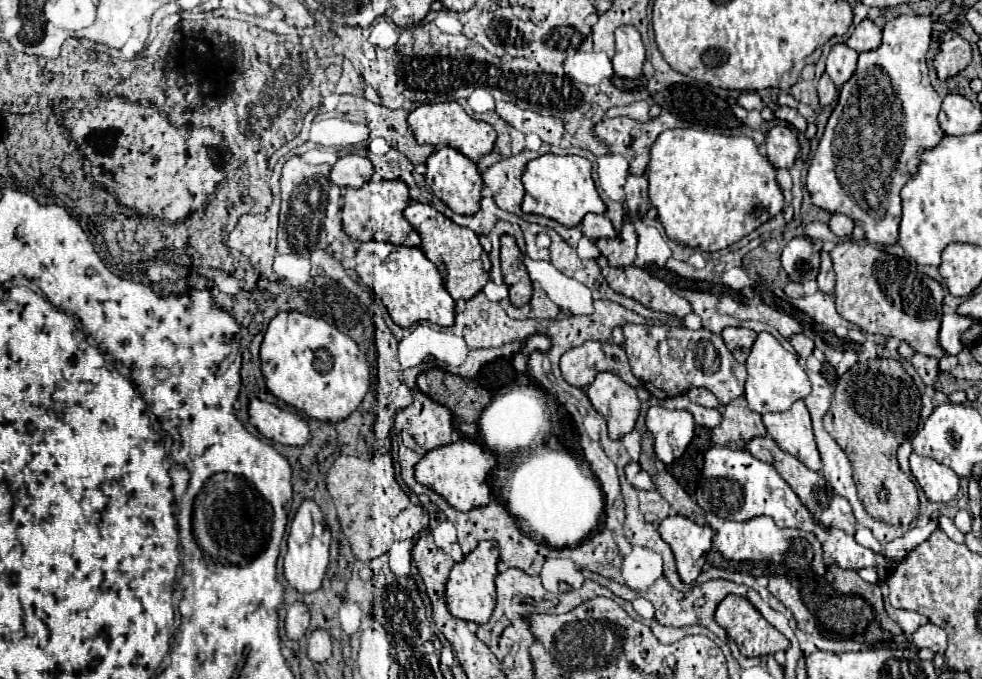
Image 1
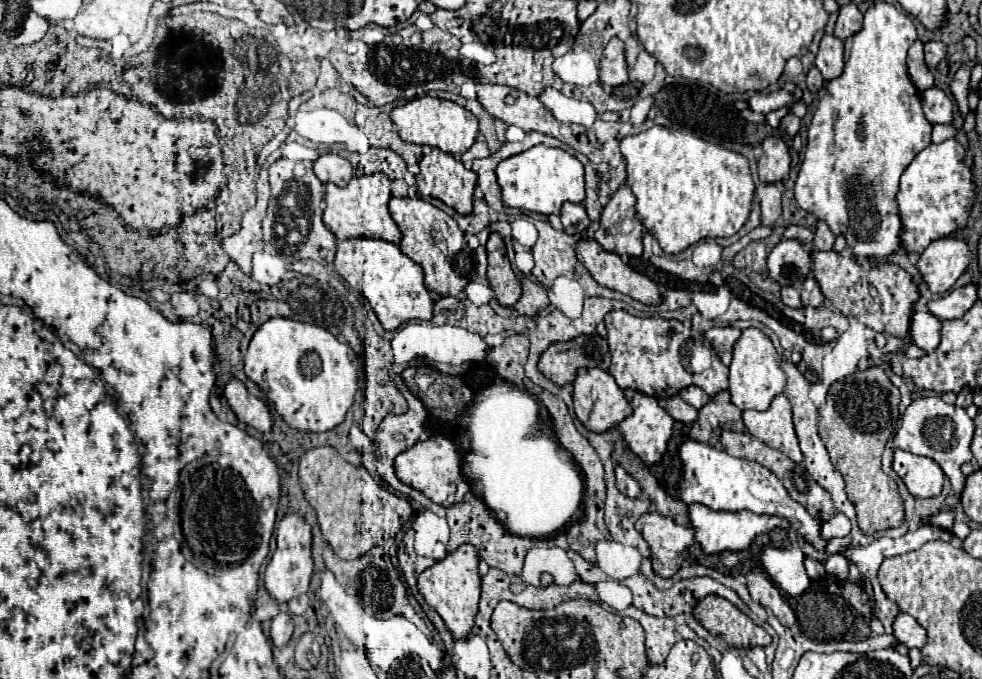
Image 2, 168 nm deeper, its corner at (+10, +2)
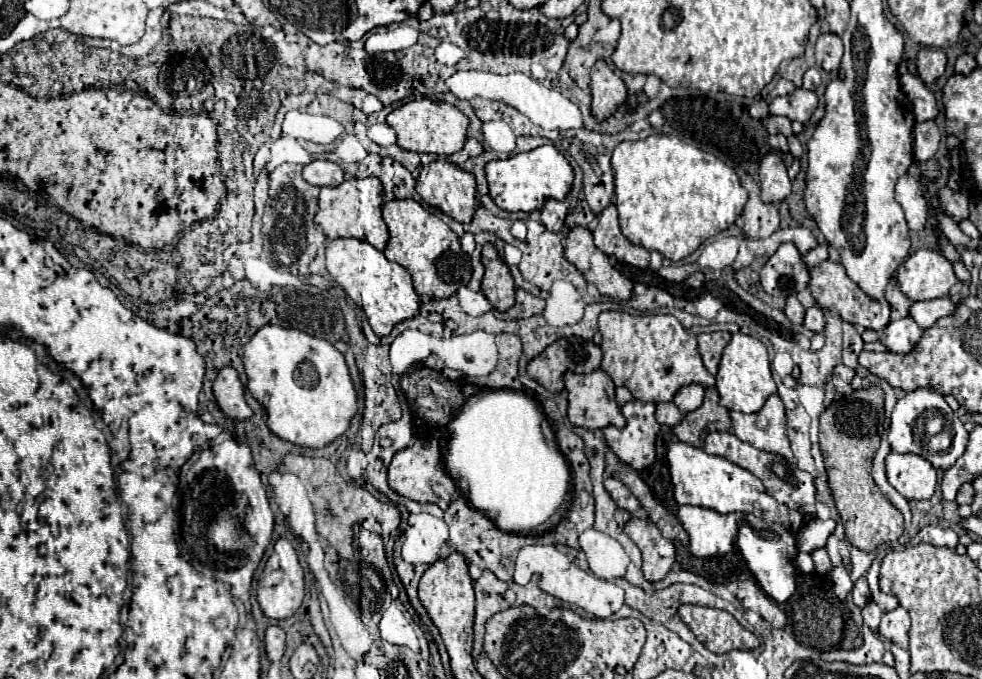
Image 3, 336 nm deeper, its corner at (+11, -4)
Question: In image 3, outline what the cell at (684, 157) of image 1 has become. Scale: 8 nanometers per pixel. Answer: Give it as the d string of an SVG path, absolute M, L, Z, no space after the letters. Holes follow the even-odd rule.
M657 133L643 141L619 143L613 151L611 167L615 173L615 205L623 235L647 251L659 251L673 263L689 257L705 239L729 229L747 201L747 193L741 189L739 177L731 167L719 157L691 147L673 135Z

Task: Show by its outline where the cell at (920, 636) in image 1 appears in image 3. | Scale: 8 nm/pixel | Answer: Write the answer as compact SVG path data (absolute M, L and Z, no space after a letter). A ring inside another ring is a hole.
M897 607L897 609L893 609L893 611L889 611L889 613L883 615L881 625L879 625L879 631L889 641L893 641L899 647L907 649L907 645L909 645L909 635L907 635L909 633L909 627L911 627L909 613L903 607Z

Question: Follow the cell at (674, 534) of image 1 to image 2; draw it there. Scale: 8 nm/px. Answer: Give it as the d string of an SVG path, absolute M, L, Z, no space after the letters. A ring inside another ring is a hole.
M644 513L636 529L652 549L654 573L660 577L674 577L680 569L678 557L694 543L694 529L678 525L672 517L660 513Z

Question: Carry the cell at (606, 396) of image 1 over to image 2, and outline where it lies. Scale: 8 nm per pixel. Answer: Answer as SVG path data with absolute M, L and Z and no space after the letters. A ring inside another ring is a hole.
M598 367L594 369L578 369L578 375L574 379L574 411L576 417L584 423L586 429L594 433L604 433L612 427L616 427L620 421L632 415L632 407L624 397L624 391L618 387L614 377L608 371L602 371Z

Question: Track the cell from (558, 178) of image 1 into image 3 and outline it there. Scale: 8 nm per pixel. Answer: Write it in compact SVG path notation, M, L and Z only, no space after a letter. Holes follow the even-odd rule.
M541 145L527 153L513 155L509 159L489 161L485 165L485 173L491 199L499 209L505 211L525 211L525 213L539 211L545 199L563 201L573 183L573 169L569 161L553 145Z

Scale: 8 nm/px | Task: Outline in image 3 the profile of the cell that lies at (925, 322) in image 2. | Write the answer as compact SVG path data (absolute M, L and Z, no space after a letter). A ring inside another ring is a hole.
M903 317L887 323L883 329L883 339L879 339L879 343L883 343L893 353L909 353L909 349L917 345L917 337L921 337L921 333L923 331L911 317Z

